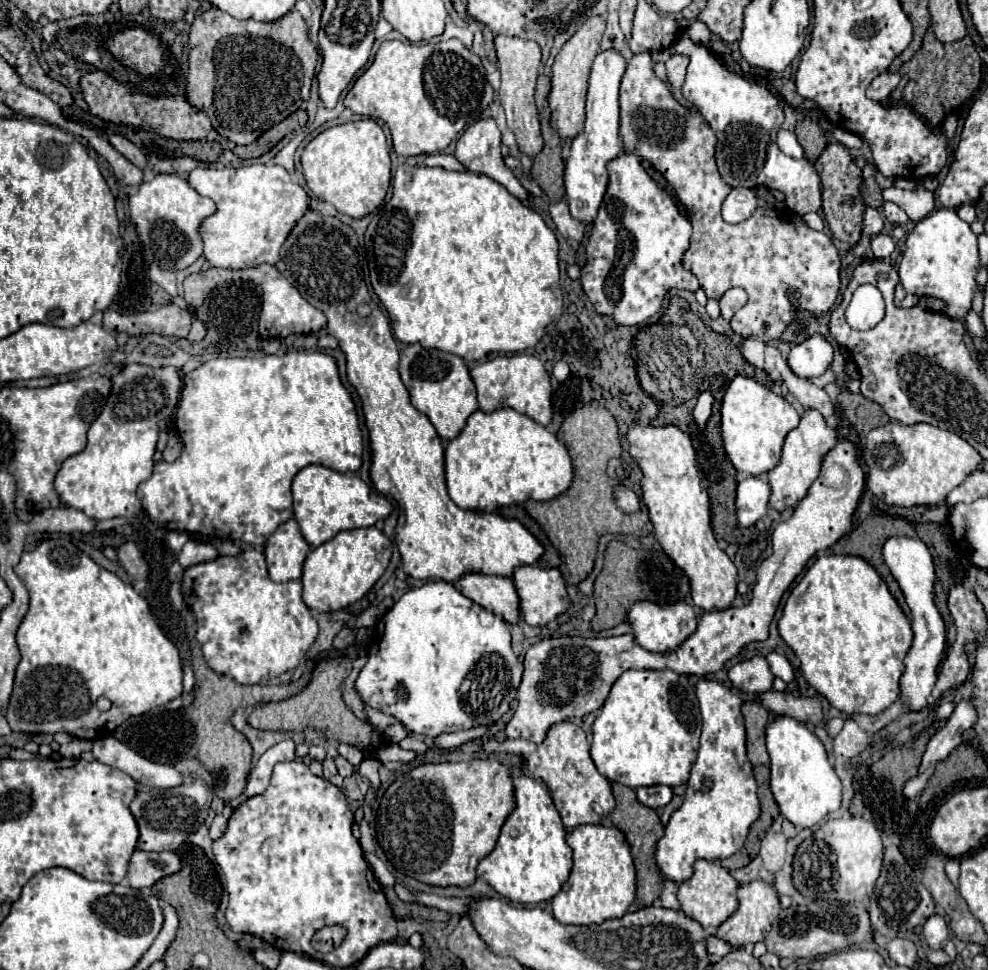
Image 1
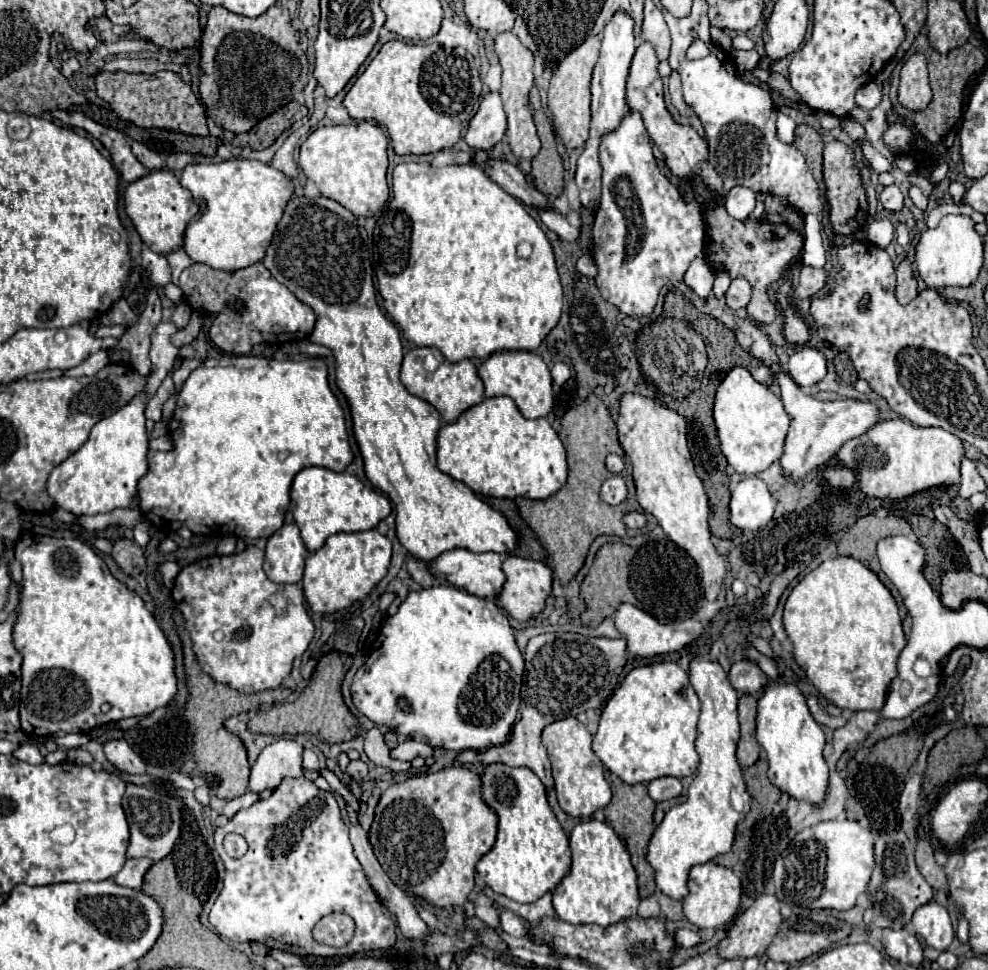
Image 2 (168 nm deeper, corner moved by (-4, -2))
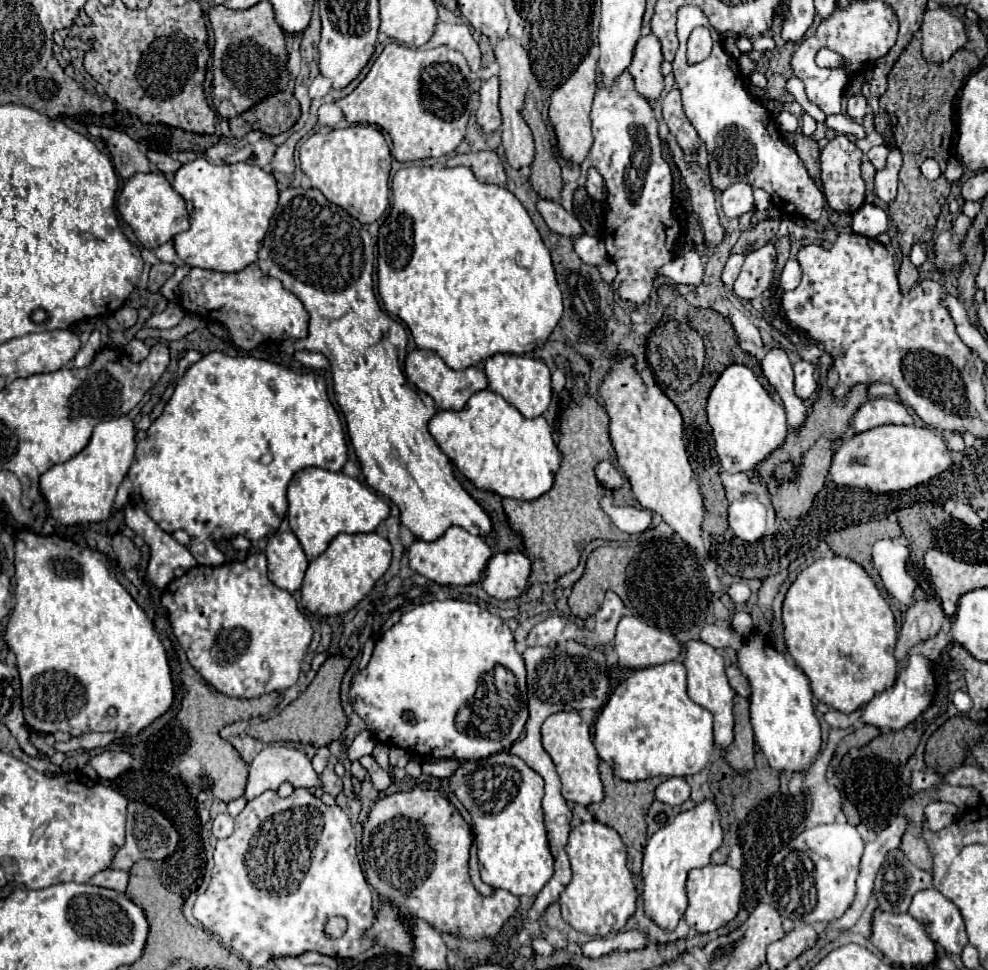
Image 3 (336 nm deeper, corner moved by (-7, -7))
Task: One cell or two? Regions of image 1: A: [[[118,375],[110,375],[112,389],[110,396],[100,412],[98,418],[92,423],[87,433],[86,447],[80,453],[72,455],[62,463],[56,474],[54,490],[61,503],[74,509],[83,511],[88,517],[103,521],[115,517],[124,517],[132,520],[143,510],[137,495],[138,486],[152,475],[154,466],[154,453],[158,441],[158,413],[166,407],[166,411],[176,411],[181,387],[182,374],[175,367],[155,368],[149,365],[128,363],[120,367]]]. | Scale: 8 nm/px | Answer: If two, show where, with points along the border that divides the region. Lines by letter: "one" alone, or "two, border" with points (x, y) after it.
A: one

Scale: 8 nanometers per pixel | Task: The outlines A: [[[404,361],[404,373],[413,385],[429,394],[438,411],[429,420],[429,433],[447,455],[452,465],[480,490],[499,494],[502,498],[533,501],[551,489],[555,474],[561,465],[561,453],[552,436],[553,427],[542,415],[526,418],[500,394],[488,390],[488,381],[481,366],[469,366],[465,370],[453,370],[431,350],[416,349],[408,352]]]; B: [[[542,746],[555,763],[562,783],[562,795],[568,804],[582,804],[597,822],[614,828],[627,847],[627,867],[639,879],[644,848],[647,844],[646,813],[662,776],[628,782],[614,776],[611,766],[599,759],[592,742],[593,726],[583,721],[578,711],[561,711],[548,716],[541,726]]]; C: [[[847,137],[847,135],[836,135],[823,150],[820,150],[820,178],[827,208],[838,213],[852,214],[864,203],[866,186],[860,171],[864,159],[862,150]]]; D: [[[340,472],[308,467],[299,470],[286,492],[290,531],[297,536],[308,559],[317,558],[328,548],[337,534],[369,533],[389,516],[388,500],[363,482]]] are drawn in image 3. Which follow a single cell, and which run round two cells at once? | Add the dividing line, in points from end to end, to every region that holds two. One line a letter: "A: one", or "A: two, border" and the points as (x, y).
A: two, border (487, 389), (477, 391), (461, 408), (443, 408), (438, 410)
B: two, border (600, 760), (597, 768), (603, 786), (603, 796), (598, 802), (589, 803), (583, 808)
C: one
D: one

